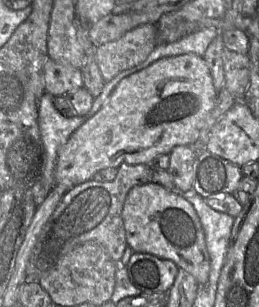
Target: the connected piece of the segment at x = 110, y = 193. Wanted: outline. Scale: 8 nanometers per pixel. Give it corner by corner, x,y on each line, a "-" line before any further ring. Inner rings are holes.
121,164
111,182
89,180
69,189
39,234
27,265
27,281
38,281
54,269
66,254
87,242
103,246
112,260
119,264
127,247
122,219
123,205
134,186
151,183
150,169
148,164

